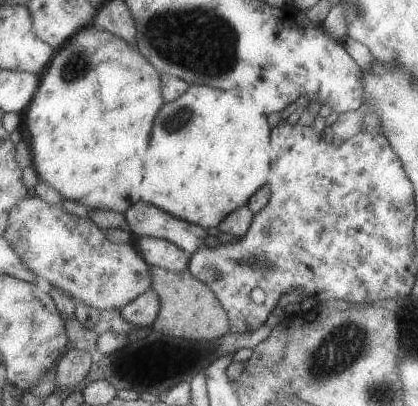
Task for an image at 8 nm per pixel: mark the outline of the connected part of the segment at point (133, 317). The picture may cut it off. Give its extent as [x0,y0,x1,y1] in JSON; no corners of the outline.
[120,287,160,328]

